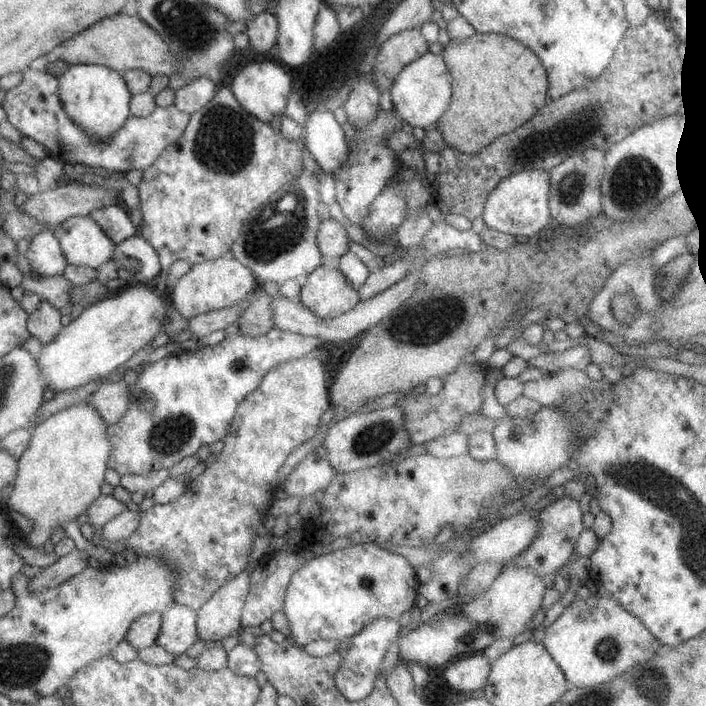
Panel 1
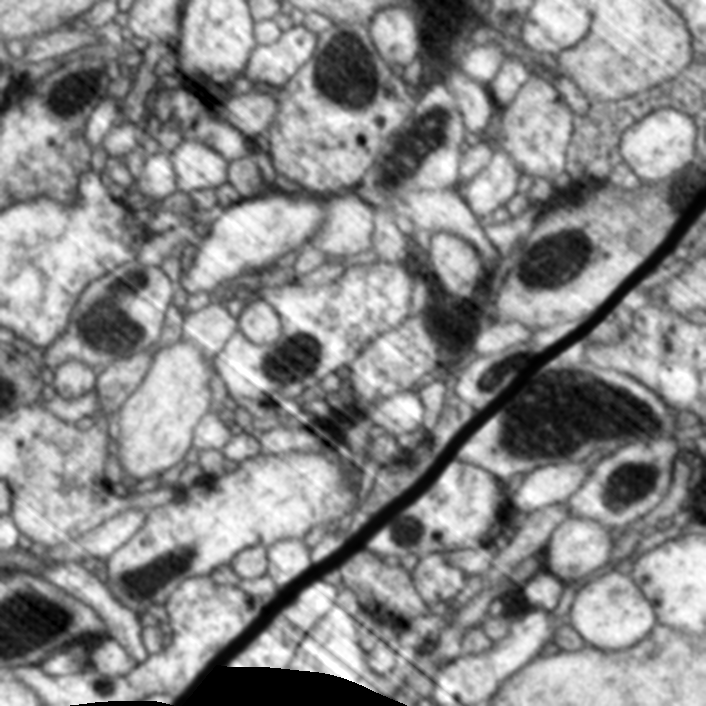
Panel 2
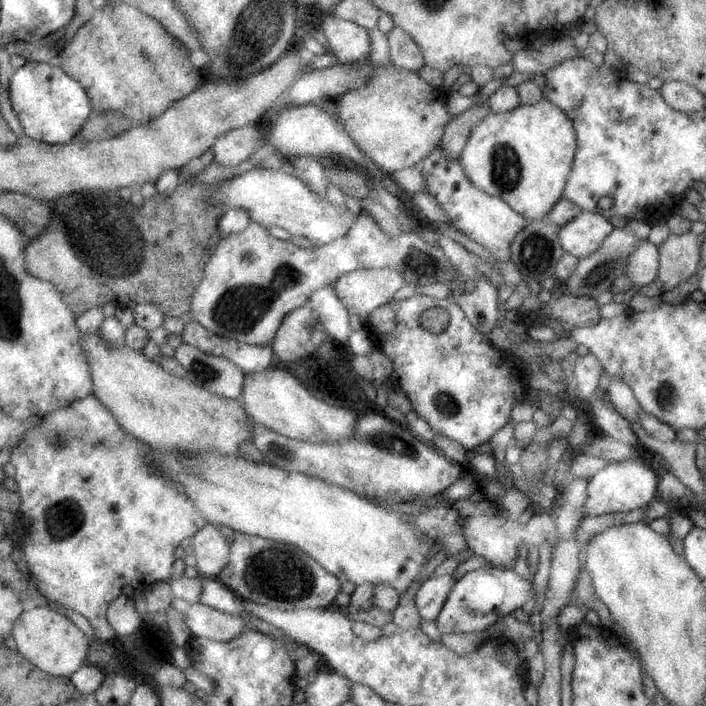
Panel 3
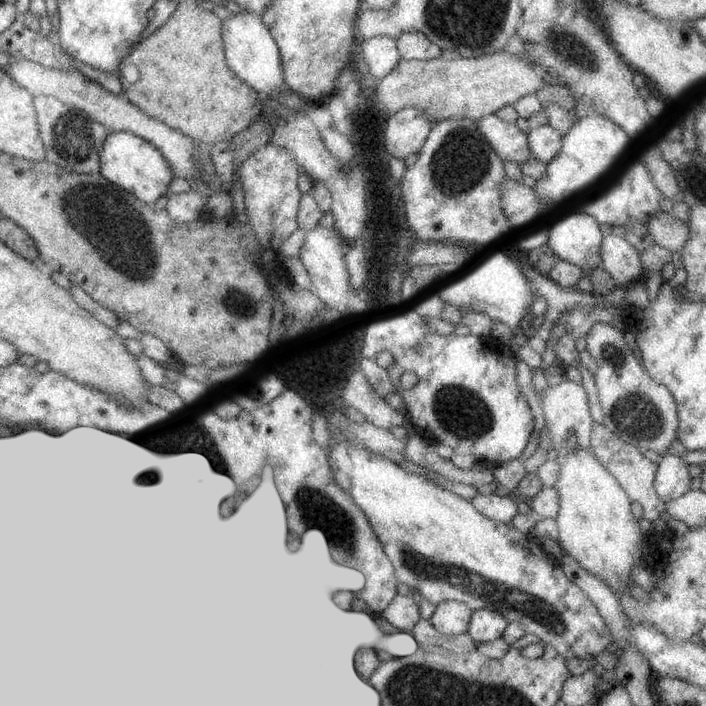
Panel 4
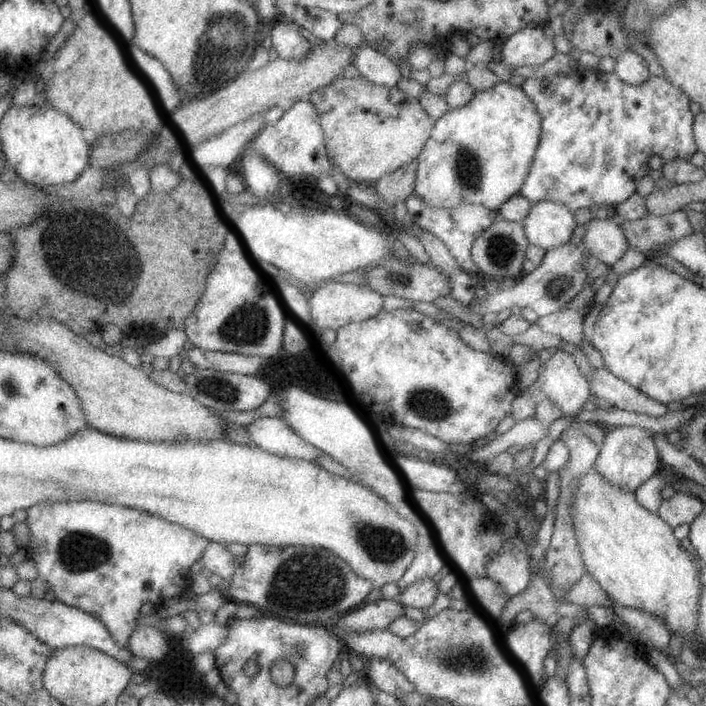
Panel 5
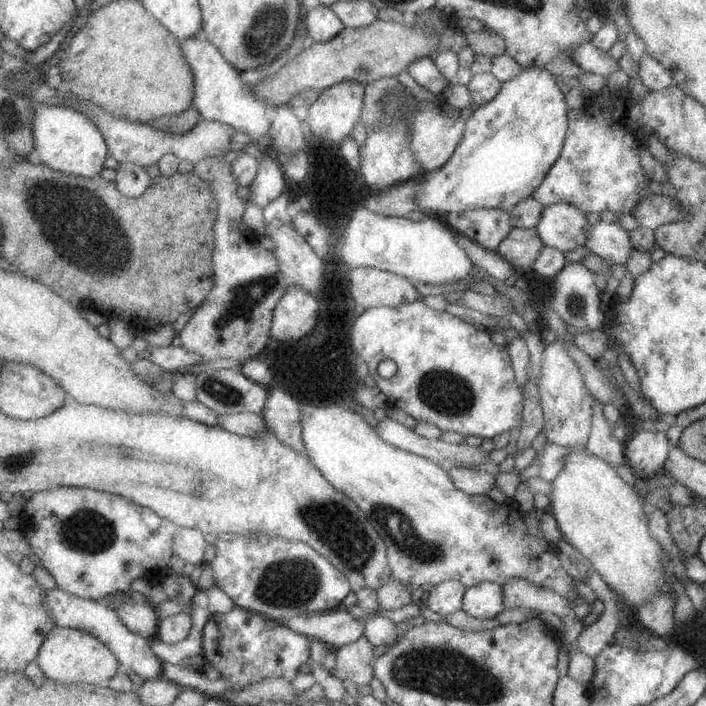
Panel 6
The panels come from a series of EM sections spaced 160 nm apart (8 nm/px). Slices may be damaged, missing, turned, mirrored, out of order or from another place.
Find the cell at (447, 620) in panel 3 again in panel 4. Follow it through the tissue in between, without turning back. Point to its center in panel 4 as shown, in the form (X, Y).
(484, 625)

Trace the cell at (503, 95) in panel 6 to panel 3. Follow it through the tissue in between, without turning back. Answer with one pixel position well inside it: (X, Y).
(525, 157)

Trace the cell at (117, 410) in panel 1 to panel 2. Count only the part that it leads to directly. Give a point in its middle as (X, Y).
(209, 329)

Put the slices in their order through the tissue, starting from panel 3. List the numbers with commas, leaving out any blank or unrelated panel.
3, 5, 6, 4, 2, 1

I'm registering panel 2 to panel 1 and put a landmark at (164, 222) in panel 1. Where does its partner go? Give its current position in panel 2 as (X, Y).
(291, 146)

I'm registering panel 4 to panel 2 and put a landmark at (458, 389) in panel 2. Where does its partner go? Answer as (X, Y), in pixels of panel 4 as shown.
(286, 403)

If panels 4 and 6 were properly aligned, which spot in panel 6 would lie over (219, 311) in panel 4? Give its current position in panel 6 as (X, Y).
(166, 275)

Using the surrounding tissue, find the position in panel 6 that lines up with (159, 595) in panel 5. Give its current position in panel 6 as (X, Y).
(152, 582)

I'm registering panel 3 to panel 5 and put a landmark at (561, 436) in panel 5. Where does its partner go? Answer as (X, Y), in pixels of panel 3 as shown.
(562, 442)

